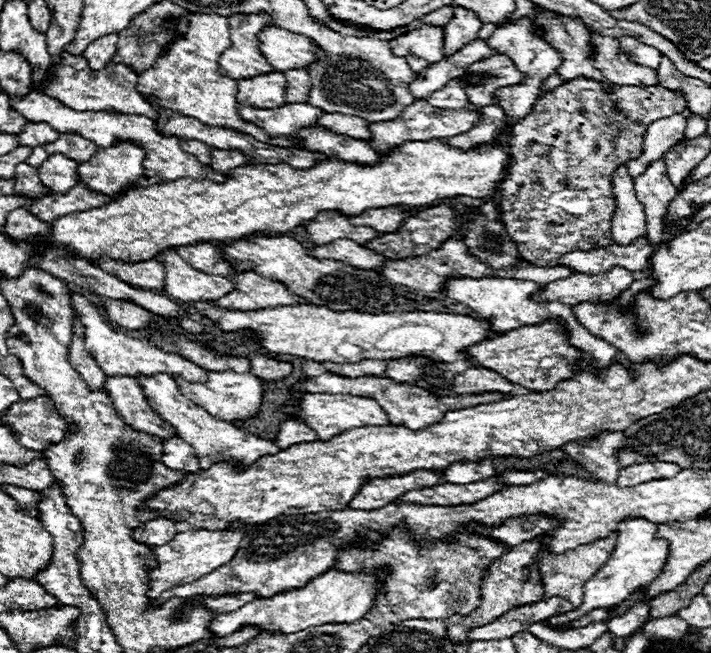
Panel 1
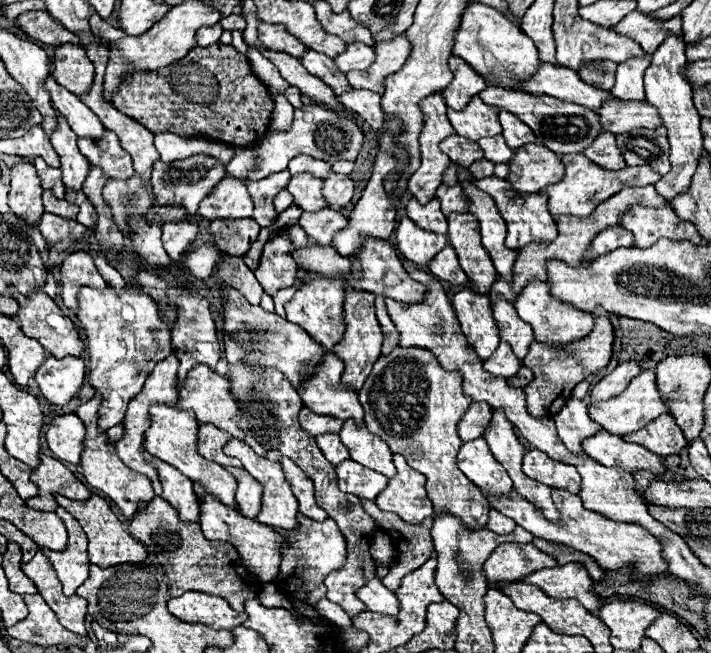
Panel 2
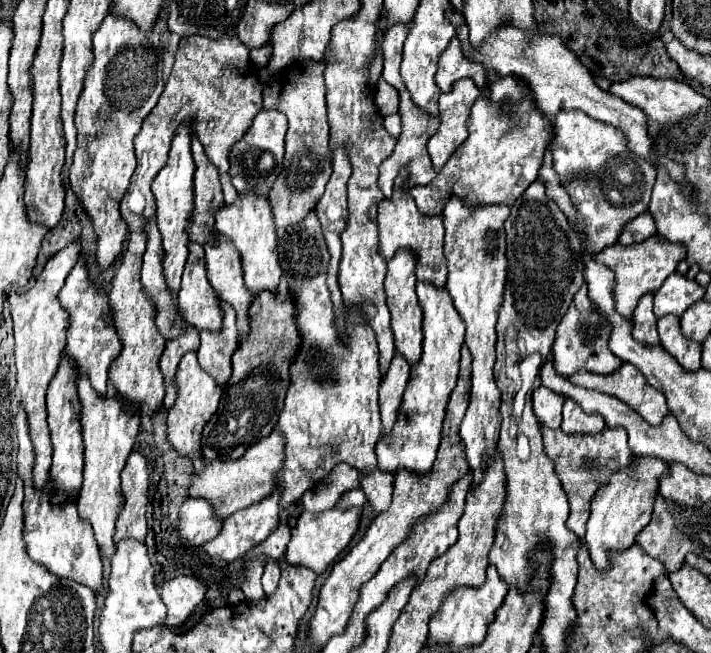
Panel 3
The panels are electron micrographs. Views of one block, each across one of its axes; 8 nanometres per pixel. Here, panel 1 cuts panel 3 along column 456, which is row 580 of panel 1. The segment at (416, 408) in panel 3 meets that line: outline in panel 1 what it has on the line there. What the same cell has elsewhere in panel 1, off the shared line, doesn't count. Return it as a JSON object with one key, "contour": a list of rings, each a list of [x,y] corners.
{"contour":[[[332,568],[326,574],[308,582],[302,590],[290,590],[274,598],[258,598],[242,606],[242,610],[234,610],[234,614],[214,616],[208,630],[216,636],[228,636],[248,624],[254,624],[254,626],[260,626],[260,632],[294,634],[294,632],[308,630],[312,626],[356,622],[364,618],[364,614],[370,610],[378,580],[380,578],[374,574],[368,574],[368,576],[366,574],[346,574],[346,572]]]}

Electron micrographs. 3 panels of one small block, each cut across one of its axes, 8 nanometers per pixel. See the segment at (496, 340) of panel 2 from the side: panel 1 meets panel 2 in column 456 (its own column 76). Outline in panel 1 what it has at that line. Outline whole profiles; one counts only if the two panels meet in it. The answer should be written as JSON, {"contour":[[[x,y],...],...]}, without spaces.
{"contour":[[[72,292],[70,294],[70,306],[74,310],[74,316],[82,322],[82,326],[86,328],[86,336],[84,336],[84,346],[86,346],[86,352],[98,362],[98,366],[108,374],[108,376],[114,376],[114,374],[124,374],[124,376],[136,376],[136,374],[146,374],[146,376],[152,376],[152,374],[158,374],[158,372],[166,372],[166,374],[172,374],[172,376],[182,376],[186,378],[188,382],[206,382],[206,370],[196,366],[194,362],[178,356],[178,354],[166,354],[154,346],[150,346],[148,342],[144,340],[136,340],[120,330],[116,330],[100,312],[94,304],[88,302],[86,296],[82,294],[76,294]]]}

